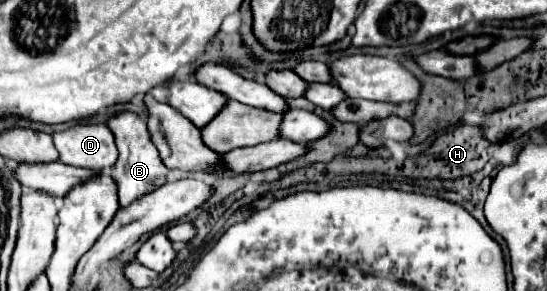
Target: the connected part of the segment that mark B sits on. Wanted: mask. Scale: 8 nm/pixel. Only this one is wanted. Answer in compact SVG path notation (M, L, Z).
M123 111L115 117L111 117L107 127L113 131L115 143L117 143L117 149L119 149L119 159L113 165L113 169L109 169L109 175L113 177L113 181L117 185L119 209L123 209L123 207L129 207L133 201L141 199L143 195L153 193L155 189L165 185L167 179L169 179L169 169L163 165L163 161L159 157L159 151L151 141L145 119L141 119L135 113Z

